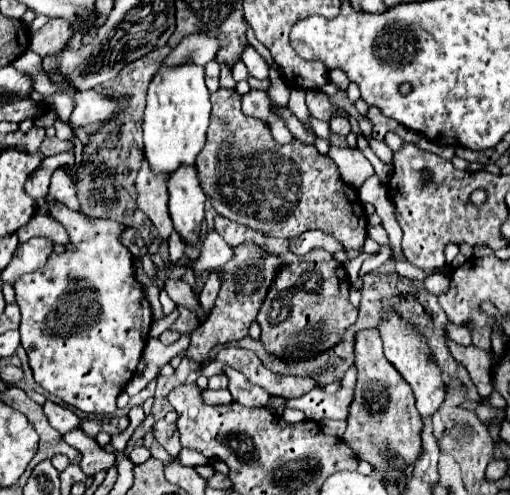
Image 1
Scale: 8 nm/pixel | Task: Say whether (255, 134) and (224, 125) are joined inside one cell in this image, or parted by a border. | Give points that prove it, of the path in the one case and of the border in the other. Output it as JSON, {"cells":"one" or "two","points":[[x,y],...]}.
{"cells":"one","points":[[240,124]]}

